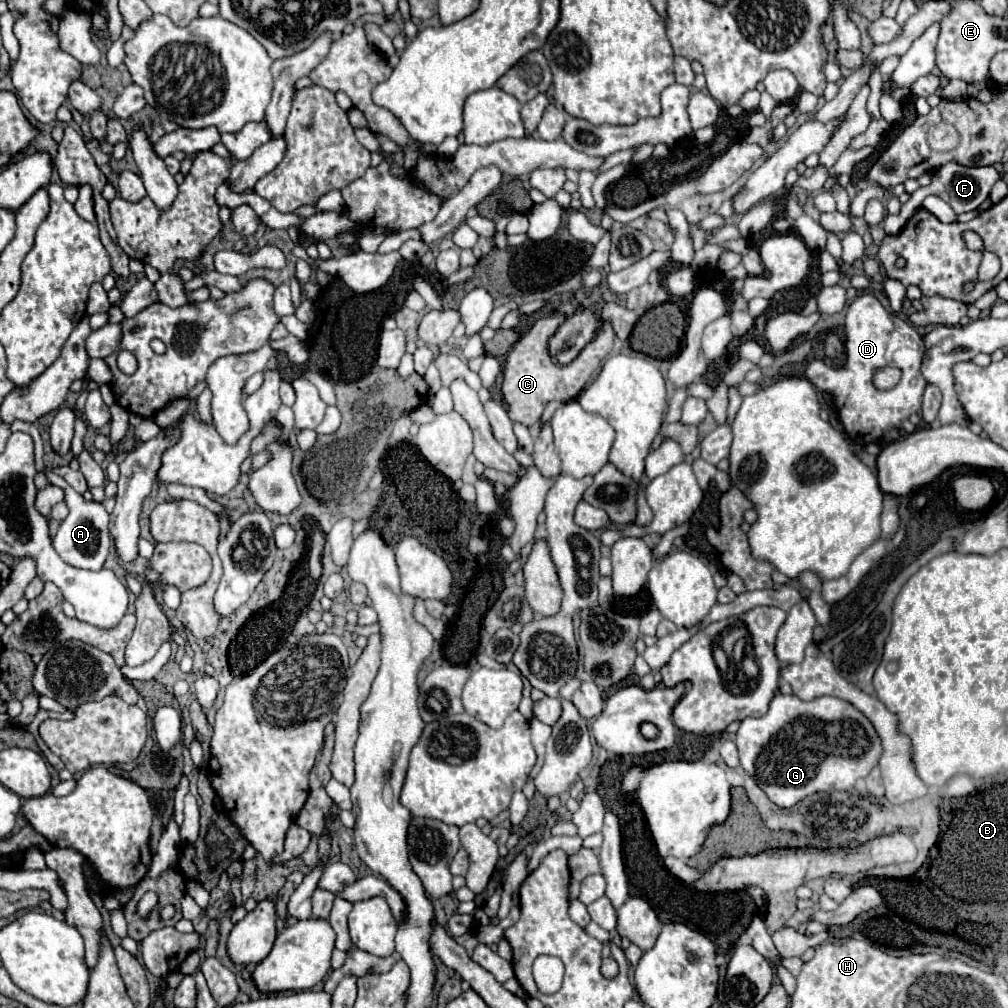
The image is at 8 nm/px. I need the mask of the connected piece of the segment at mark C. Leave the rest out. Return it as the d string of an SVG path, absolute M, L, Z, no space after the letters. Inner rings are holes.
M556 311L554 315L540 317L534 327L508 351L506 365L504 365L504 383L502 383L502 395L508 405L508 415L512 421L518 421L526 427L540 423L540 417L544 413L544 407L548 401L572 401L580 395L592 373L600 367L600 363L606 359L606 355L612 351L614 333L608 323L602 325L602 329L596 333L594 341L586 345L580 355L568 363L558 365L548 355L548 339L556 333L560 323L564 321L564 313Z

